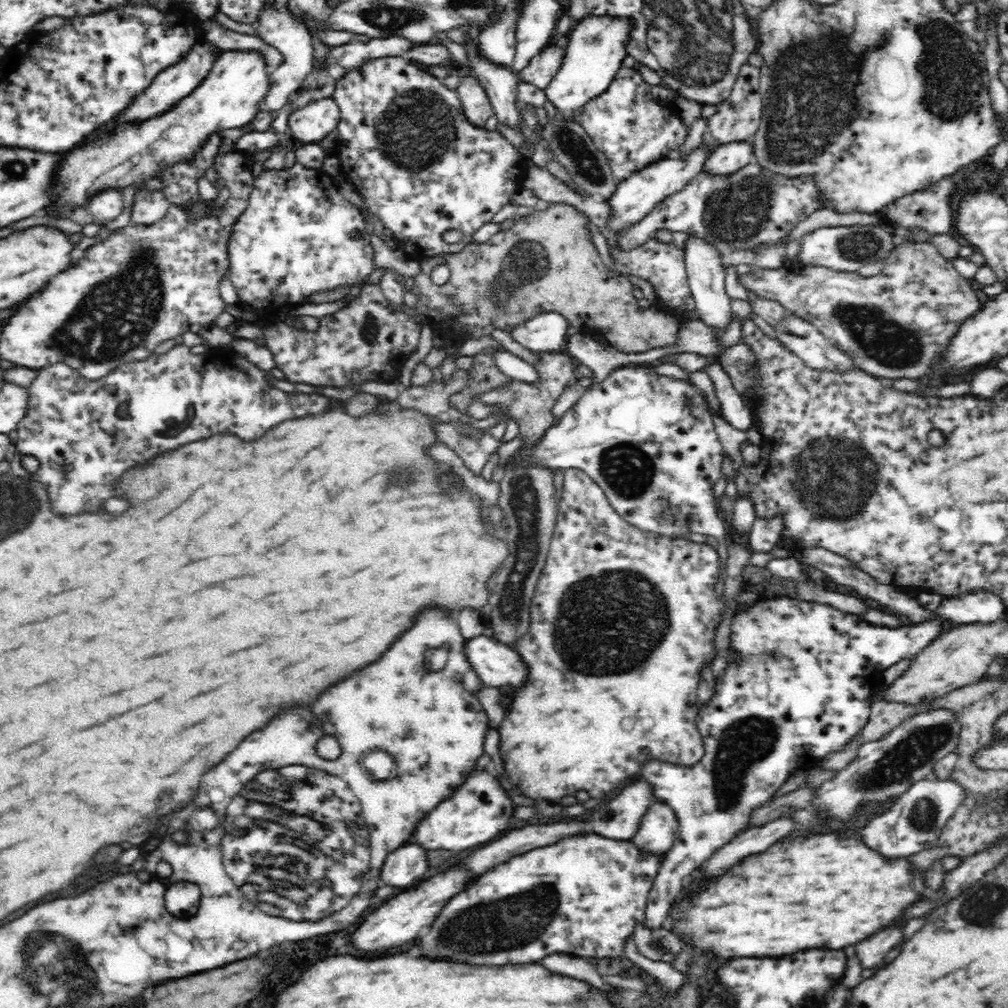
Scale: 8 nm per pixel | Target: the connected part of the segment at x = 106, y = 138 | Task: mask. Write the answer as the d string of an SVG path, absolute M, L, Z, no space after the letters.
M224 51L220 55L206 78L167 109L141 119L107 123L72 150L61 153L51 168L48 186L43 190L47 198L47 203L41 206L44 218L60 220L62 216L70 216L72 212L76 214L82 208L87 209L90 200L106 190L121 191L128 186L141 186L152 178L160 179L160 176L166 174L172 166L192 164L212 134L248 125L258 113L259 102L264 101L269 87L265 60L255 51Z

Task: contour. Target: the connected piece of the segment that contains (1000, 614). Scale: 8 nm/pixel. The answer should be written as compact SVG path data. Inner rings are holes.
M985 592L944 598L936 611L944 617L952 617L954 621L962 621L964 624L992 623L1003 619L1007 612L997 595Z

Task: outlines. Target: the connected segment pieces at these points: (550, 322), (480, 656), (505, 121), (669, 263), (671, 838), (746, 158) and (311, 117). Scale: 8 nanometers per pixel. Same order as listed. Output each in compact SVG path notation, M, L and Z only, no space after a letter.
M556 310L536 313L531 320L519 322L512 330L514 340L533 352L560 355L566 353L570 320Z
M479 634L463 640L462 652L483 685L504 688L510 683L519 685L523 681L523 674L525 673L523 664L519 662L519 657L508 644L503 644L493 637Z
M473 43L467 46L467 51L470 56L470 63L473 66L476 74L479 76L478 80L485 89L487 97L493 106L496 118L504 128L512 130L512 132L524 132L524 114L522 110L516 106L518 104L518 88L519 80L516 78L514 71L506 70L505 68L496 68L488 65L484 61L480 61L480 56L475 52Z
M656 238L648 240L630 250L630 252L620 252L618 257L614 258L616 270L622 274L632 274L644 278L652 284L654 288L654 307L657 312L661 312L663 316L674 318L674 321L681 324L690 323L691 321L701 321L698 307L696 307L696 299L692 296L692 291L687 279L687 269L683 251L673 243L662 243Z
M656 802L643 816L631 844L646 857L664 858L677 837L678 821L670 807Z
M731 142L717 145L713 150L708 151L701 170L716 178L726 178L754 162L751 143Z
M334 97L322 98L310 102L306 107L293 111L288 120L289 133L292 137L300 140L303 143L314 143L322 140L327 136L334 127L337 126L339 118L341 117L341 110Z

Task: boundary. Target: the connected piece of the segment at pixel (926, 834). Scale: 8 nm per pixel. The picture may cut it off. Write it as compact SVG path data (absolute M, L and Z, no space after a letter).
M932 772L924 778L912 782L908 788L900 793L894 804L878 818L866 824L866 838L882 850L882 854L914 854L925 848L930 848L938 842L943 828L952 816L956 815L958 808L965 805L968 800L968 787L960 783L953 776L940 778Z

